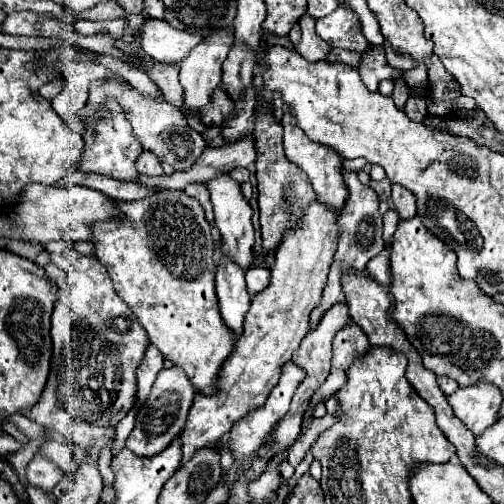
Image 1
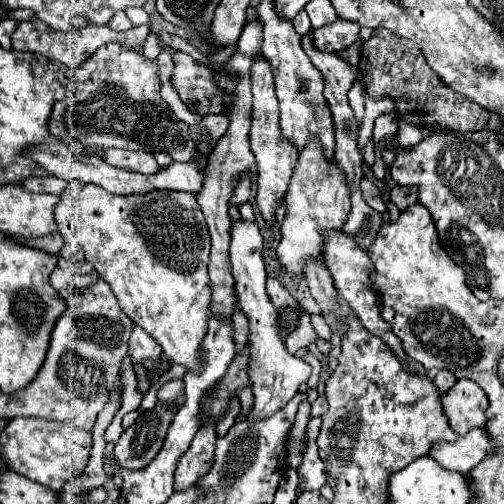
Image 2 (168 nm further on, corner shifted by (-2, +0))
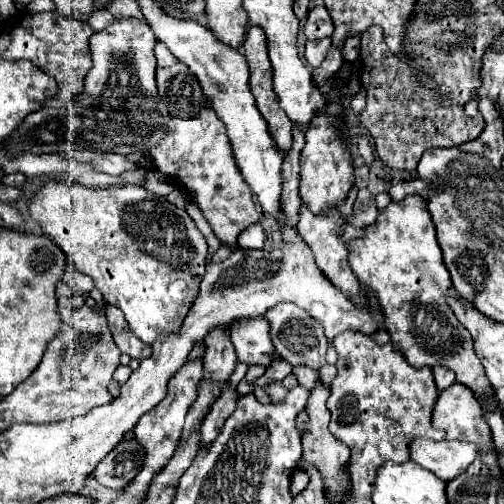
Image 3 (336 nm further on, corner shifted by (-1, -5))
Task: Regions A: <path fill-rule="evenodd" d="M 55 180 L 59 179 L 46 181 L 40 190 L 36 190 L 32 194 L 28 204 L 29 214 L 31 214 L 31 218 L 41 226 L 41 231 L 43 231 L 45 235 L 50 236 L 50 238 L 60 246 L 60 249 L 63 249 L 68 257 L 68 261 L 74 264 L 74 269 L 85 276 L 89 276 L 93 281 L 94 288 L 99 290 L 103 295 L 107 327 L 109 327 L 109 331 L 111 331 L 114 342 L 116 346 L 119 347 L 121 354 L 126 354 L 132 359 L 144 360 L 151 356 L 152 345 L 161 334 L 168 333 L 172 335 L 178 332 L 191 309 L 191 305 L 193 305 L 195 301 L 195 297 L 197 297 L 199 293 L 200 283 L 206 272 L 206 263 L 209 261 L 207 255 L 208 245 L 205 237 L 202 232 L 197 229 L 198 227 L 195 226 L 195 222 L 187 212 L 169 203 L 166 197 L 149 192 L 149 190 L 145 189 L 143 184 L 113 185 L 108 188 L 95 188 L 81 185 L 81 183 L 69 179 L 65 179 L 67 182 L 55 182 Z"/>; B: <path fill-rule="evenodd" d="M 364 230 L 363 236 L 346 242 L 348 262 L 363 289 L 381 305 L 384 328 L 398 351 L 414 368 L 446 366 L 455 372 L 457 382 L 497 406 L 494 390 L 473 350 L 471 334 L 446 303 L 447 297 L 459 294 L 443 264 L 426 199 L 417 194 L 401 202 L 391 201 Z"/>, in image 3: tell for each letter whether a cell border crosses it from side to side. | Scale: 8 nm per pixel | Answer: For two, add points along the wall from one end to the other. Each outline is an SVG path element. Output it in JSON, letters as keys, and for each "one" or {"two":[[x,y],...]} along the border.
{"A":{"two":[[104,302],[107,301],[114,304],[122,312],[129,328],[143,341],[151,345]]},"B":"one"}

